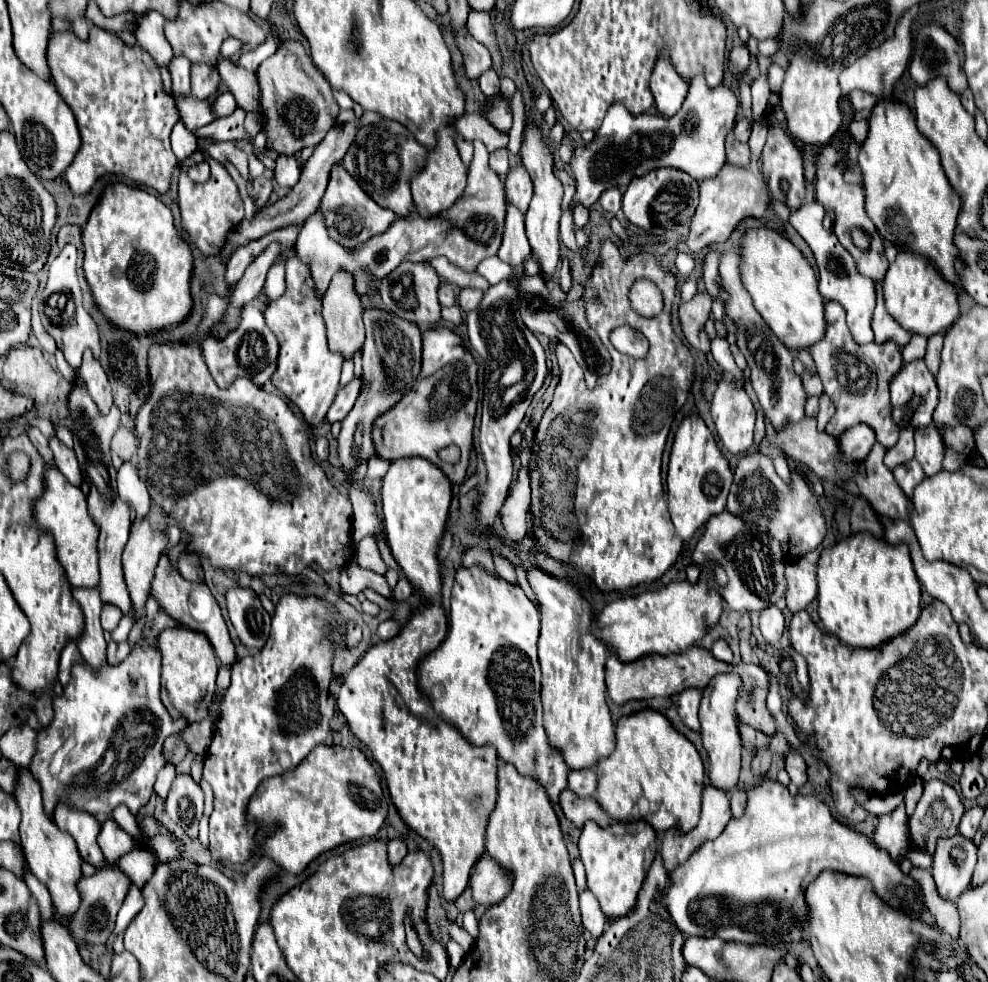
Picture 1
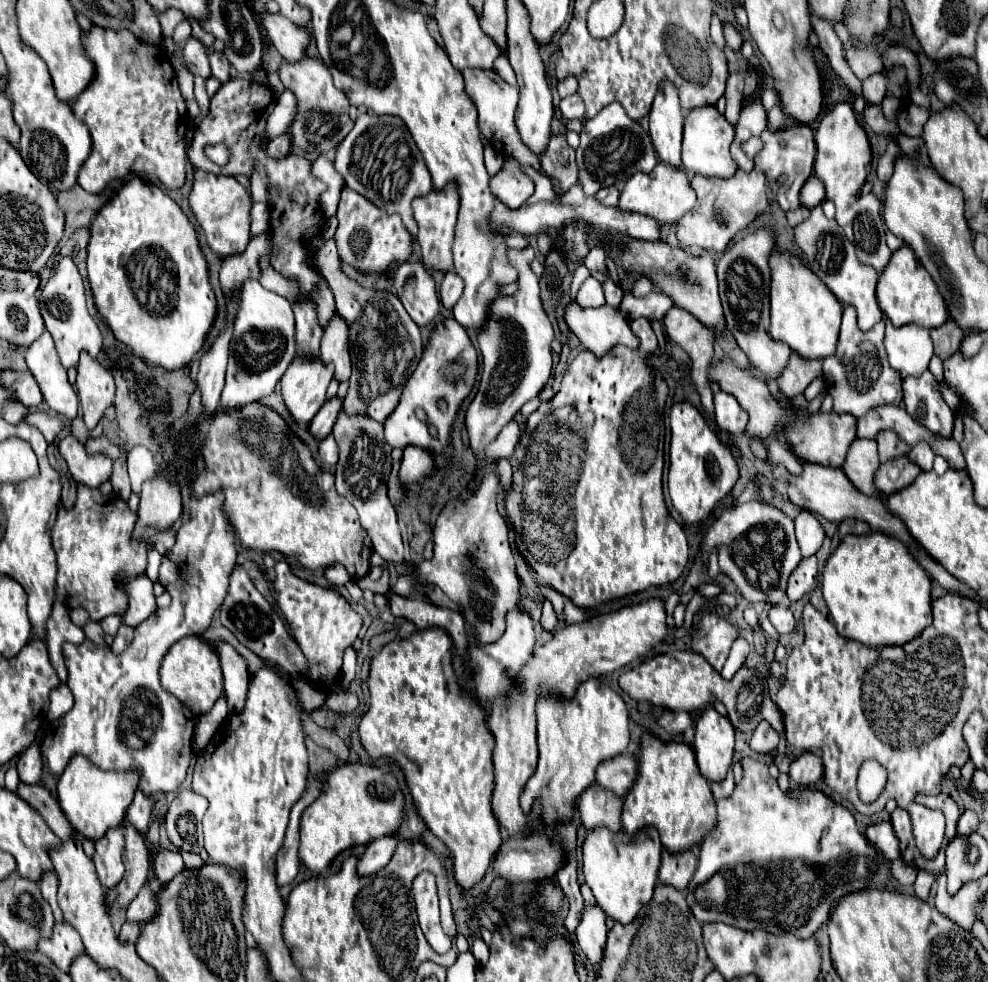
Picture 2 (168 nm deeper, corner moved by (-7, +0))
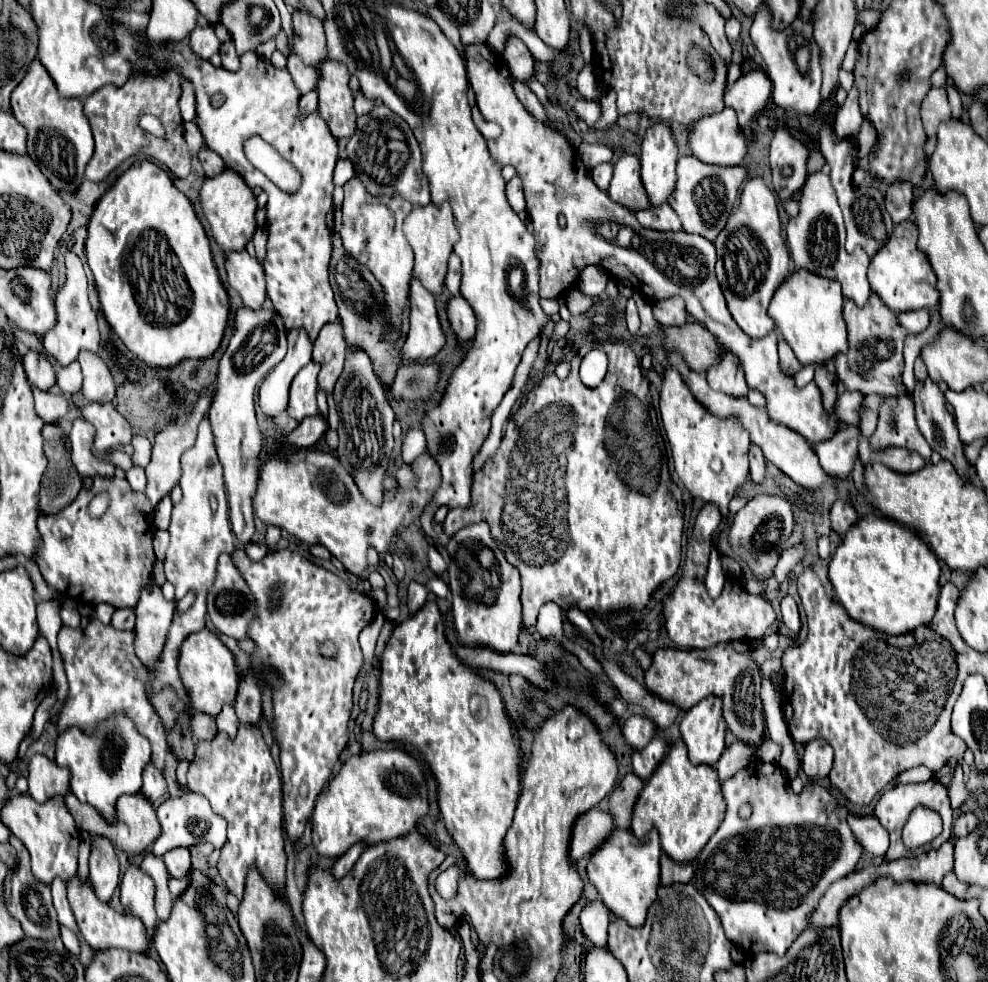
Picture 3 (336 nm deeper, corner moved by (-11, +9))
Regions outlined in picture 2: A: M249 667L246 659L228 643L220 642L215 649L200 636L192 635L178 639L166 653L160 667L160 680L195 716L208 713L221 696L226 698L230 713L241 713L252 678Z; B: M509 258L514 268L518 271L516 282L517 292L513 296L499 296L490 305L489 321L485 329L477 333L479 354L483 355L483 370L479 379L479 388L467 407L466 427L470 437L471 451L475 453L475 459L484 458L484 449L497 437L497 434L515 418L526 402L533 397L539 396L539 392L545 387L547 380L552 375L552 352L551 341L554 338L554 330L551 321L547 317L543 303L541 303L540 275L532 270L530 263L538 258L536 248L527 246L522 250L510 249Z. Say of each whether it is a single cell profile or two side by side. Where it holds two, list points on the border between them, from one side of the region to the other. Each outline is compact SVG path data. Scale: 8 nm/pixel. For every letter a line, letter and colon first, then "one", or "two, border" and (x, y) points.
A: two, border (216, 649), (223, 677), (224, 695)
B: one

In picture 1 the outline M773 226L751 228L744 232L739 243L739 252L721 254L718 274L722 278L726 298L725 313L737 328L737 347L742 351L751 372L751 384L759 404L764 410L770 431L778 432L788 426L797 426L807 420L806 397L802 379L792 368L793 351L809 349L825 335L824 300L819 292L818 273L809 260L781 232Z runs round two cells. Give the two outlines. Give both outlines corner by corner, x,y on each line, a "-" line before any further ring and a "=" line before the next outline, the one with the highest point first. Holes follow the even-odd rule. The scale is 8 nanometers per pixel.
773,226
751,228
744,232
739,243
739,274
744,290
750,294
756,312
777,335
780,342
790,350
809,349
812,344
823,339
825,335
824,300
819,292
818,273
813,270
809,260
781,232
=
725,252
721,254
719,261
718,274
722,278
725,288
726,298
725,313
737,328
737,347
742,351
748,368
751,372
751,384
756,391
759,404
764,410
766,423
770,431
778,432
788,426
797,426
800,422
807,420
806,415
806,397
807,391
804,390
802,379
794,372
792,368
793,350
780,342
777,335
774,335
772,329
756,312
750,294
748,294
742,285
739,274
740,258
737,252

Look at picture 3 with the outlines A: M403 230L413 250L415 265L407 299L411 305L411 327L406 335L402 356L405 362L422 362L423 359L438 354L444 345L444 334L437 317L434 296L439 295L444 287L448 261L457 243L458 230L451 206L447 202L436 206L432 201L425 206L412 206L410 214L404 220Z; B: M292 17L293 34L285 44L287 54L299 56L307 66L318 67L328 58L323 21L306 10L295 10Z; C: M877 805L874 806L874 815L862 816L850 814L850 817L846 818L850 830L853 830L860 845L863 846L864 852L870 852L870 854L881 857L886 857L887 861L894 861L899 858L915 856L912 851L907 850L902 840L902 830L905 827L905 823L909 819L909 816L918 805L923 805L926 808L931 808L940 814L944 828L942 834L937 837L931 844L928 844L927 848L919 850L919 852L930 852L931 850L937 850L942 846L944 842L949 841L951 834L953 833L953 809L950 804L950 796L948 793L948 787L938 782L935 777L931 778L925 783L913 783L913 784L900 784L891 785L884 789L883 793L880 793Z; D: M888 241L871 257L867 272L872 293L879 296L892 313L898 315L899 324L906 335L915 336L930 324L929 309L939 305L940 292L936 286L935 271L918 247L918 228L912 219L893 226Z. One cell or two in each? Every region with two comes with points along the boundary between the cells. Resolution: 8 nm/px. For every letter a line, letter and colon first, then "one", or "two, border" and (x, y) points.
A: two, border (412, 277), (415, 276), (435, 295)
B: one
C: two, border (874, 814), (889, 834), (886, 856)
D: two, border (928, 309), (911, 309), (898, 315)

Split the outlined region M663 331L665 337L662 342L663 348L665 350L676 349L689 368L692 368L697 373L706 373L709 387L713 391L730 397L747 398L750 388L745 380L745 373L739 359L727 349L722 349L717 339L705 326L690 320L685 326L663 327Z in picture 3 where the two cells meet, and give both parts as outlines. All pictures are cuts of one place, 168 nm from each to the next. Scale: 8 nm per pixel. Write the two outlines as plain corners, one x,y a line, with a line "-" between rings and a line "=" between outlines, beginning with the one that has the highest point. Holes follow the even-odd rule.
694,320
681,327
663,327
663,331
663,348
676,349
689,368
697,373
706,373
723,359
722,347
717,339
=
722,349
722,357
718,366
706,372
709,387
723,395
747,398
750,388
745,380
745,373
739,359
727,349

